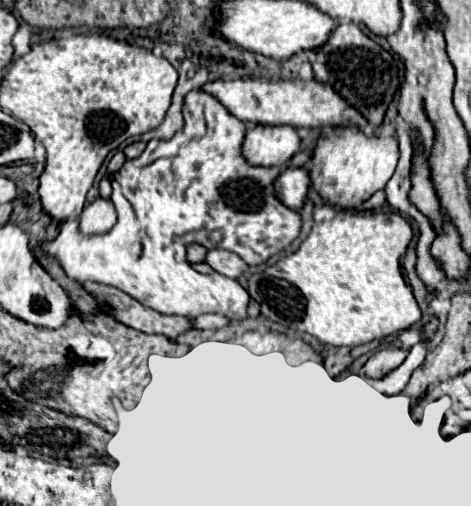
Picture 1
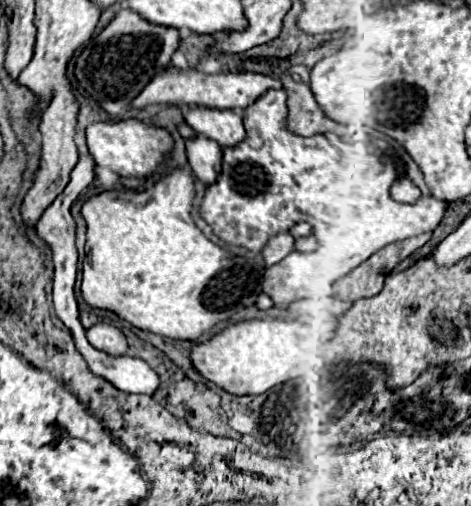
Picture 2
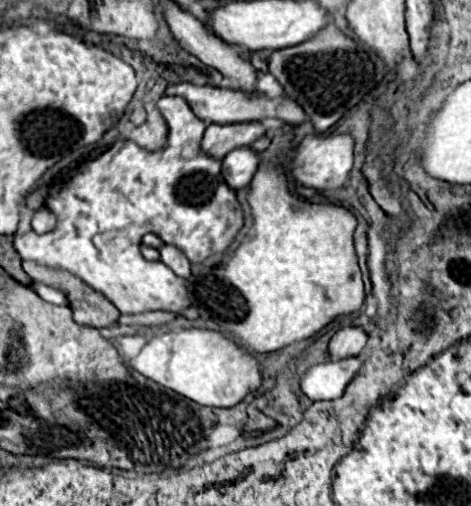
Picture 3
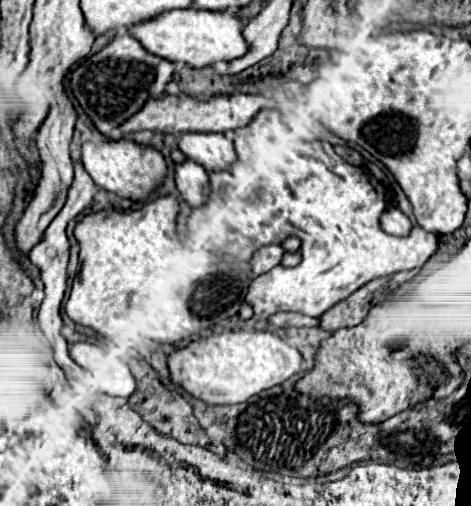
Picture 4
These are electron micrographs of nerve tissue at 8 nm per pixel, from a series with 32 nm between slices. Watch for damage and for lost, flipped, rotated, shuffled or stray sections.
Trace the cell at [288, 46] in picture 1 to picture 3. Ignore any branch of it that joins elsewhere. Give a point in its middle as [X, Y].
[272, 24]

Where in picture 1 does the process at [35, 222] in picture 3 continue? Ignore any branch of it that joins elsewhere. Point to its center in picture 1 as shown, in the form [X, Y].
[101, 215]

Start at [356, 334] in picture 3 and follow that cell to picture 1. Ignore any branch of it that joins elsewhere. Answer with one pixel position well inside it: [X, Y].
[378, 365]

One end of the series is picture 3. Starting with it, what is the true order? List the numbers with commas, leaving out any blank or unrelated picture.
3, 2, 4, 1

